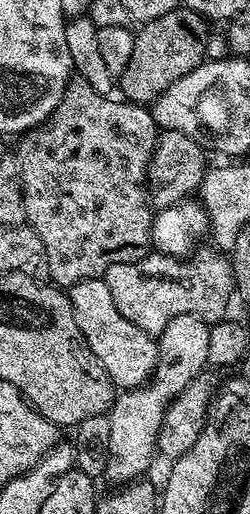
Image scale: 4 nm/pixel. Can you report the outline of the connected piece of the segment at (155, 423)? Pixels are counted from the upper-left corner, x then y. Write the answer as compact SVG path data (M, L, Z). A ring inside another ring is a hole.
M187 312L177 313L165 326L165 330L158 333L159 363L155 366L155 375L140 388L128 388L120 391L109 409L109 462L105 473L106 479L119 480L115 482L138 480L146 473L143 471L150 466L151 459L156 459L159 427L167 405L181 394L181 390L185 390L185 386L189 382L193 382L193 378L204 375L205 369L208 367L210 329L211 324L197 313Z

